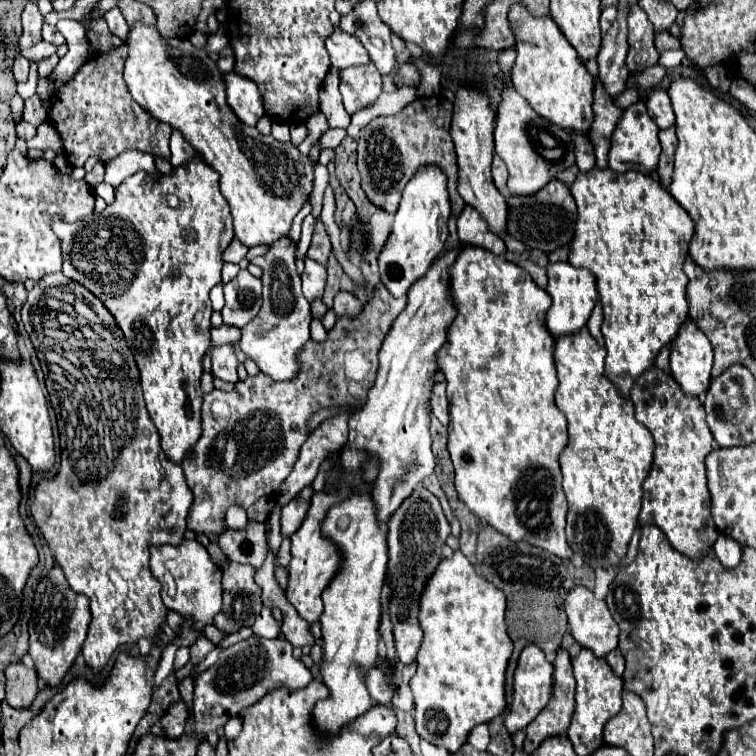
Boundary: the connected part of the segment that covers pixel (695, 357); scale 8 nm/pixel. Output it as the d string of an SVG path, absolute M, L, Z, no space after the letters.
M687 319L671 345L671 375L687 393L699 397L709 389L713 349L709 339Z

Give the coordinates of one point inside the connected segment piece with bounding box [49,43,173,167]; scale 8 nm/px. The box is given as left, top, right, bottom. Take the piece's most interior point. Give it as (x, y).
(94, 113)

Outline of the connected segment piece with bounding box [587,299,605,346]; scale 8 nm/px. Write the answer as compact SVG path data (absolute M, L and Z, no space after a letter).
M597 300L597 303L591 313L591 317L587 323L587 327L594 337L594 339L599 343L599 345L604 346L604 337L601 334L601 325L603 322L603 310L600 300Z

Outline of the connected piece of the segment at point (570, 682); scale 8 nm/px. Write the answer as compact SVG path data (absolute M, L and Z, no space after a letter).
M559 649L553 667L555 667L553 701L549 701L547 709L541 711L537 719L525 729L527 739L523 751L529 755L535 753L545 739L565 735L571 725L571 717L575 713L575 677L571 671L569 653Z

